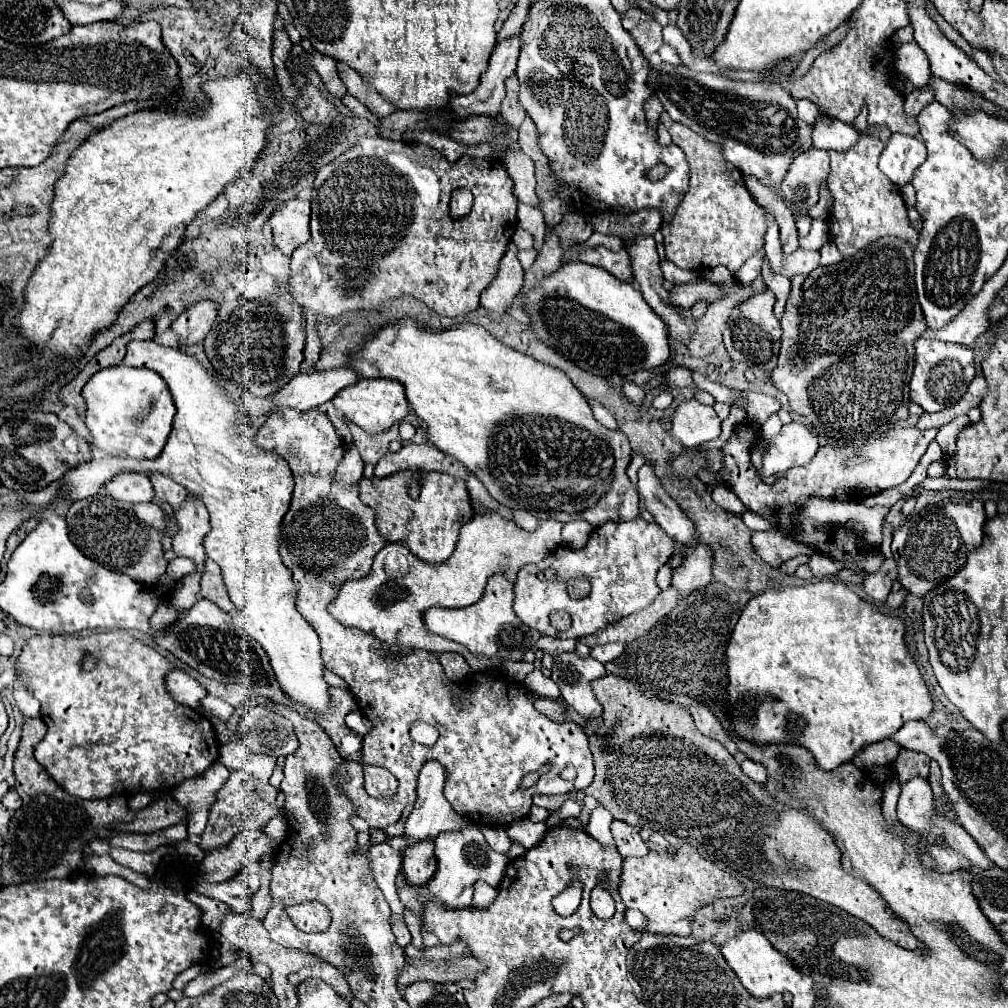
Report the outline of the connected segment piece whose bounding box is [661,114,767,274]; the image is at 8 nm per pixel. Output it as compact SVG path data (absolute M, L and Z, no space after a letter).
M663 114L661 122L669 130L673 144L677 144L685 152L691 166L689 190L679 204L675 218L669 224L661 226L669 262L683 270L695 272L723 264L729 272L735 274L745 264L745 260L763 246L767 232L767 214L745 188L741 172L735 170L735 166L731 166L719 154L719 146L713 146L687 126L673 122L669 114Z

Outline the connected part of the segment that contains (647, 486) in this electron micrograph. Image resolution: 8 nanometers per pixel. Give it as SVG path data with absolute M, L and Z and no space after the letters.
M643 464L637 472L637 488L645 508L655 516L655 522L677 542L695 546L697 532L693 522L681 512L679 504L661 488L661 480L655 476L651 464Z

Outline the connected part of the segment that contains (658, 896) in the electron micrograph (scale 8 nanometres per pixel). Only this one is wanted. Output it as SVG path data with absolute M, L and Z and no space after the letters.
M681 844L673 854L649 852L643 858L625 858L621 876L621 898L627 908L641 910L647 918L647 932L689 936L695 912L715 900L741 896L745 886L721 870L715 862L703 858L691 844Z

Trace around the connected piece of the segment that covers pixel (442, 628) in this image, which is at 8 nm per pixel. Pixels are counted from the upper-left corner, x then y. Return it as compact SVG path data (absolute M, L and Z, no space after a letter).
M499 574L489 578L485 594L477 604L467 608L431 608L423 614L423 620L431 632L463 644L471 652L489 656L493 668L499 666L499 658L521 660L523 652L531 648L531 628L513 612L513 584Z

